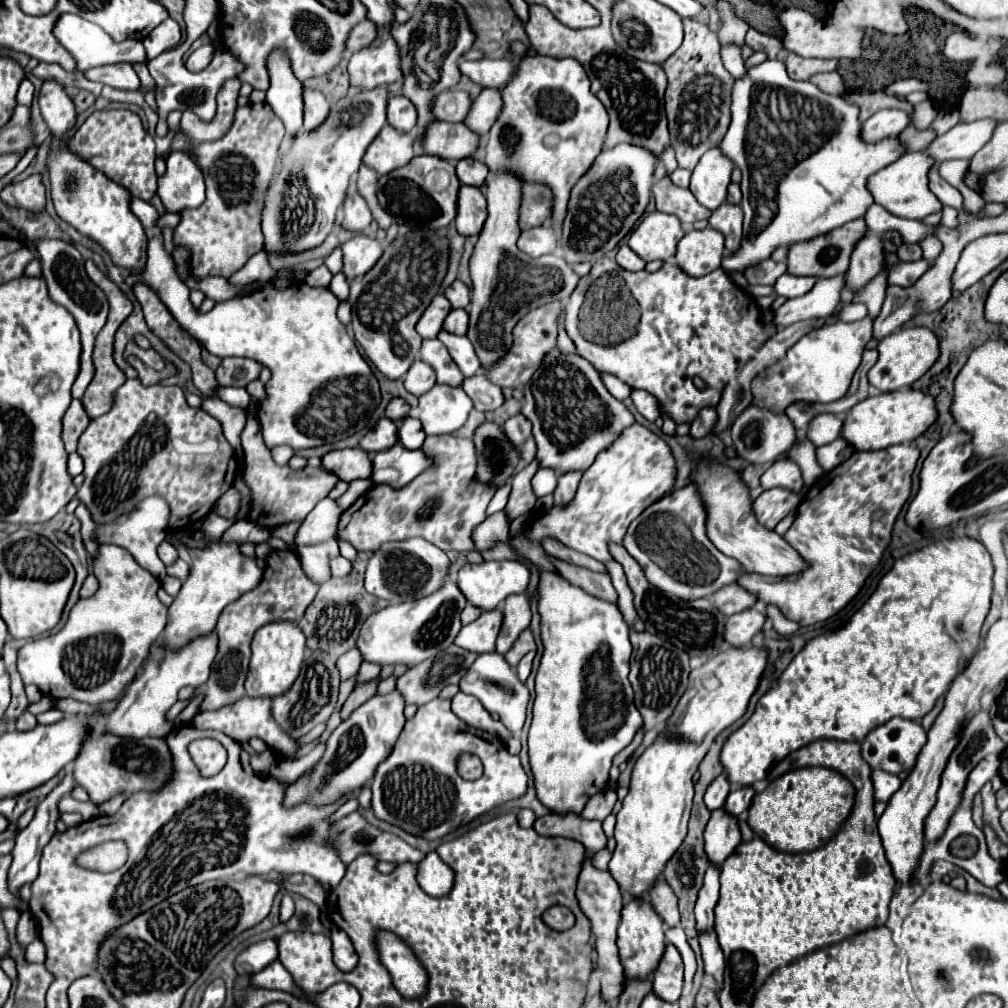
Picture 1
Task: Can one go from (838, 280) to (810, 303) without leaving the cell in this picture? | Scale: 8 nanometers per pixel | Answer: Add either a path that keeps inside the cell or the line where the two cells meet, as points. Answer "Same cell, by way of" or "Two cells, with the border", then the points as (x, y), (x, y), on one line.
Same cell, by way of (822, 296)

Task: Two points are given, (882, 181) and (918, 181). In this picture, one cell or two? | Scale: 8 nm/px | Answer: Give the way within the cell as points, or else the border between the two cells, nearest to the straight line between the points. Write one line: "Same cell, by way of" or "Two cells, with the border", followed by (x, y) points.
Same cell, by way of (911, 182)

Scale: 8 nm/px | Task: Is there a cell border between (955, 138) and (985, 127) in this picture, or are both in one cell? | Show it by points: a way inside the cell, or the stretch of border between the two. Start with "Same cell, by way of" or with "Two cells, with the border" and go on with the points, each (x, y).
Same cell, by way of (965, 143)

